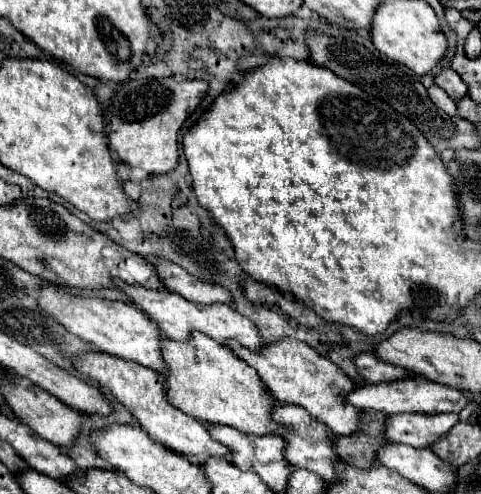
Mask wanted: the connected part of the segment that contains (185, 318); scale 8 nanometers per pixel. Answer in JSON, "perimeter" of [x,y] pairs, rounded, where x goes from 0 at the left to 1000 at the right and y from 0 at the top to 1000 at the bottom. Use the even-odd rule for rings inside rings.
{"perimeter":[[[254,567],[241,571],[241,579],[249,587],[262,587],[262,595],[279,607],[279,615],[299,628],[320,652],[328,652],[328,660],[337,664],[337,672],[358,684],[358,688],[391,688],[399,672],[420,672],[437,684],[445,684],[449,692],[474,692],[474,688],[499,688],[503,700],[541,713],[553,692],[545,688],[536,660],[528,652],[520,652],[516,644],[507,644],[503,636],[495,636],[491,628],[482,628],[482,619],[470,615],[441,615],[441,619],[424,619],[424,615],[407,615],[395,611],[387,603],[378,603],[366,591],[349,591],[349,587],[308,587],[295,579],[266,579]]]}

